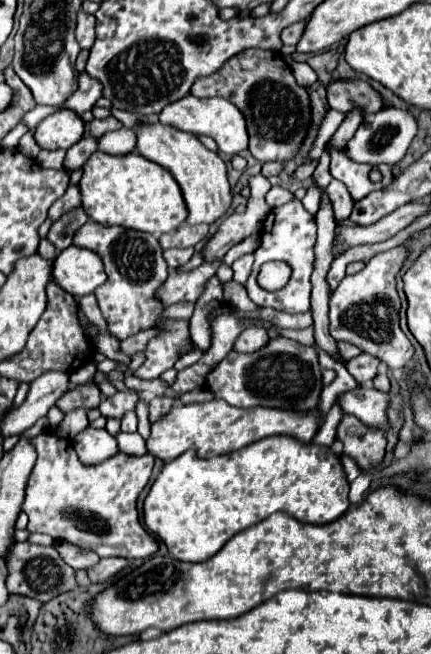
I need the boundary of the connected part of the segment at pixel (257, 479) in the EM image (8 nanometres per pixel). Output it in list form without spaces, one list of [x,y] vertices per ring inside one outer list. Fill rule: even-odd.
[[[272,436],[224,456],[204,460],[196,456],[194,450],[186,450],[182,456],[168,462],[144,500],[144,524],[178,560],[204,562],[212,558],[232,536],[266,520],[278,510],[288,512],[300,522],[326,524],[340,518],[348,508],[348,480],[336,448],[302,444],[290,436]]]

